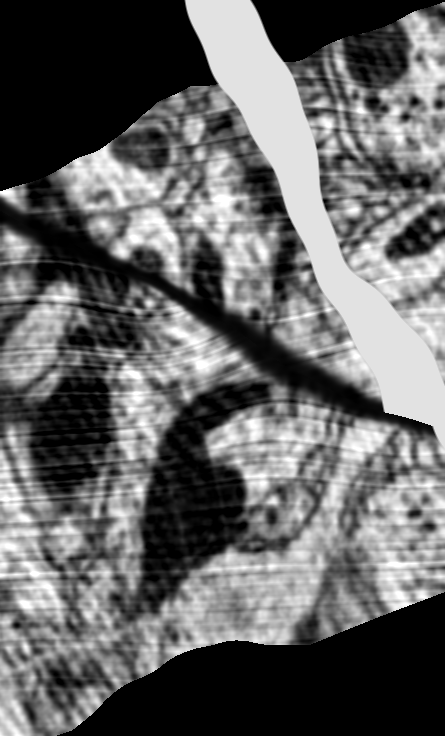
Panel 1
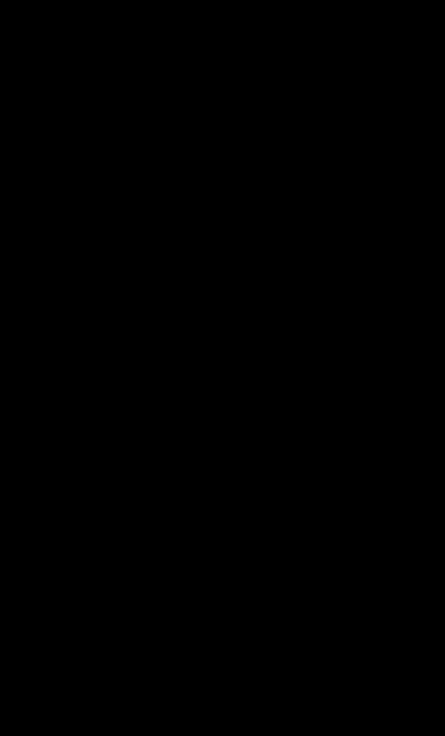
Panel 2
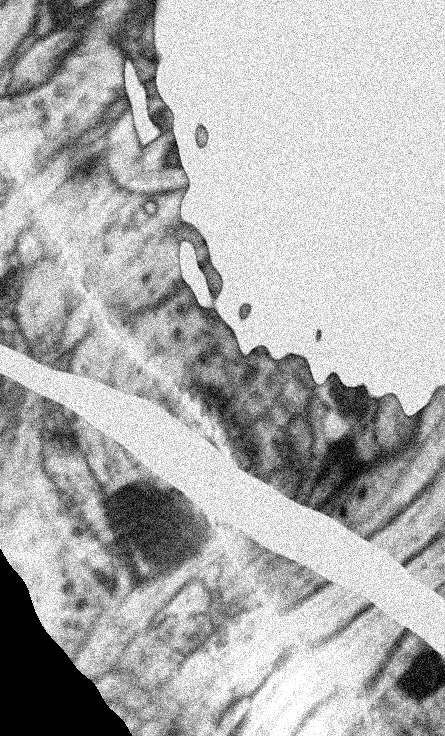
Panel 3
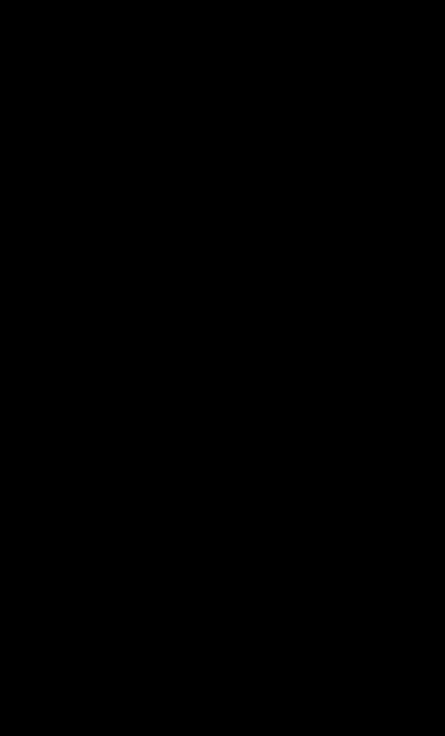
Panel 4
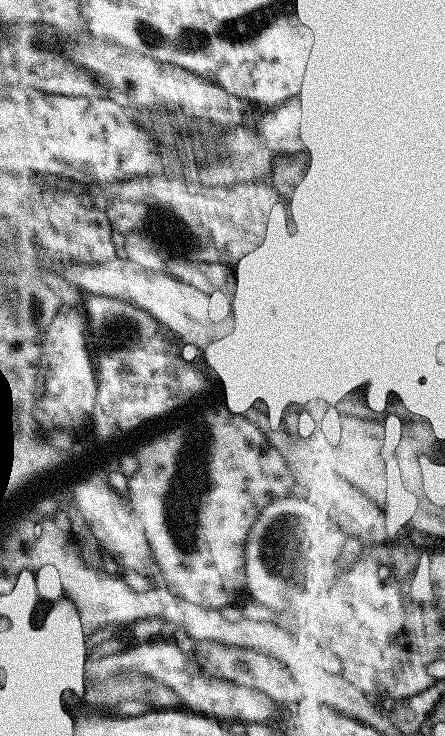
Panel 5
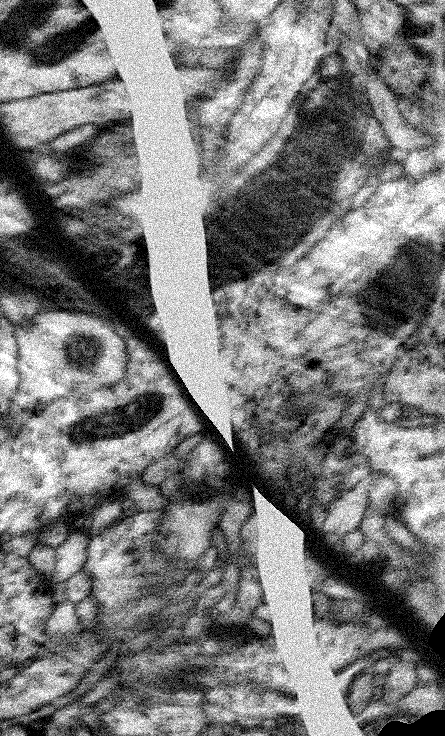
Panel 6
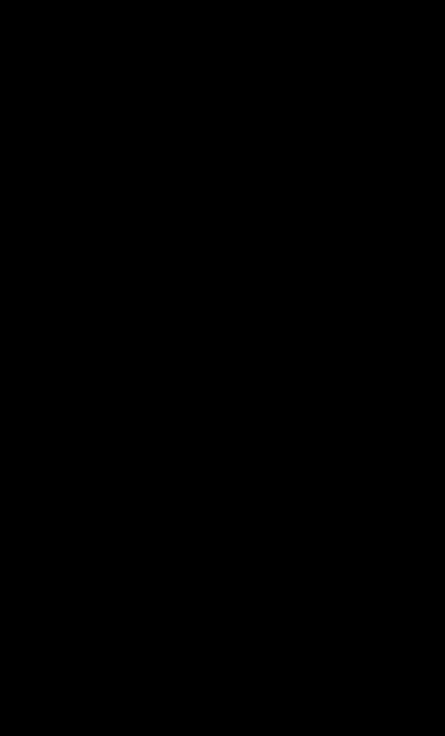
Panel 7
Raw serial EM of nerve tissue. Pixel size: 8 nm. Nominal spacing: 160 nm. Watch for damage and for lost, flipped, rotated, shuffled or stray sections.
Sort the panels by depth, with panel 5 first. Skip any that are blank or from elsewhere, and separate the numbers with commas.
5, 3, 1, 6

